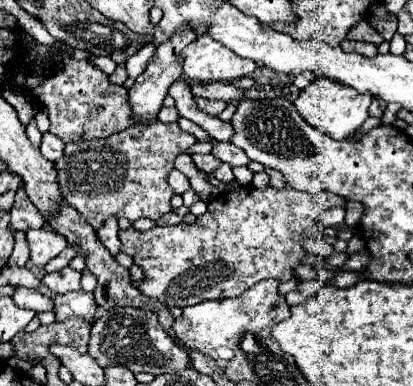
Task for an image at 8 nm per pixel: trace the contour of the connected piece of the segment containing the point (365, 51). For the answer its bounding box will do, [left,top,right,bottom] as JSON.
[340,39,378,57]

